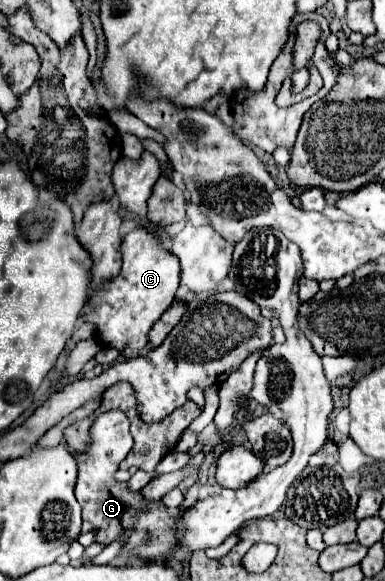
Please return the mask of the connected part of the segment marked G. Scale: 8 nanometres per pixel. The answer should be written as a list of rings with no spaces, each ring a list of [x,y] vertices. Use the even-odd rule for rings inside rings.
[[[110,410],[106,414],[100,414],[92,424],[90,444],[86,446],[86,450],[72,452],[78,464],[78,480],[74,486],[74,496],[82,506],[82,518],[84,518],[82,532],[96,530],[96,542],[110,544],[128,526],[136,524],[136,530],[122,552],[136,552],[144,558],[158,560],[176,542],[176,536],[172,532],[172,516],[166,510],[160,510],[158,504],[146,504],[138,492],[126,490],[124,482],[112,480],[112,474],[118,470],[118,464],[128,456],[132,448],[132,436],[128,428],[130,424],[124,412]]]

